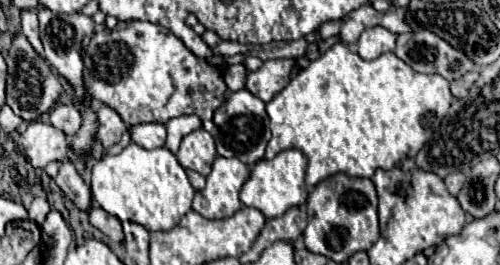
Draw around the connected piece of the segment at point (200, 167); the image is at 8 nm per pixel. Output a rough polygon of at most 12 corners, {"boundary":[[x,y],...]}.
{"boundary":[[202,128],[182,138],[176,158],[208,176],[214,138]]}

